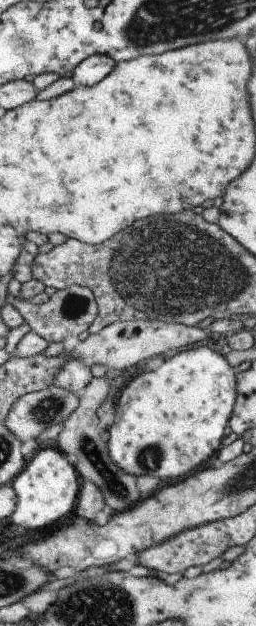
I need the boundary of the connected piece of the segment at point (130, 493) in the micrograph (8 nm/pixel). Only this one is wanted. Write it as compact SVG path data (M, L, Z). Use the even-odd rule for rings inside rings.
M93 378L89 388L81 396L79 408L65 422L65 430L61 432L57 446L61 448L61 452L65 456L71 454L77 458L75 466L81 470L81 476L85 476L87 482L93 482L95 486L99 486L103 490L107 512L113 516L113 514L119 514L125 510L129 512L129 508L143 502L143 494L139 490L139 478L133 474L127 474L111 460L107 422L103 422L99 416L99 408L105 404L107 394L109 394L109 382L105 378Z

